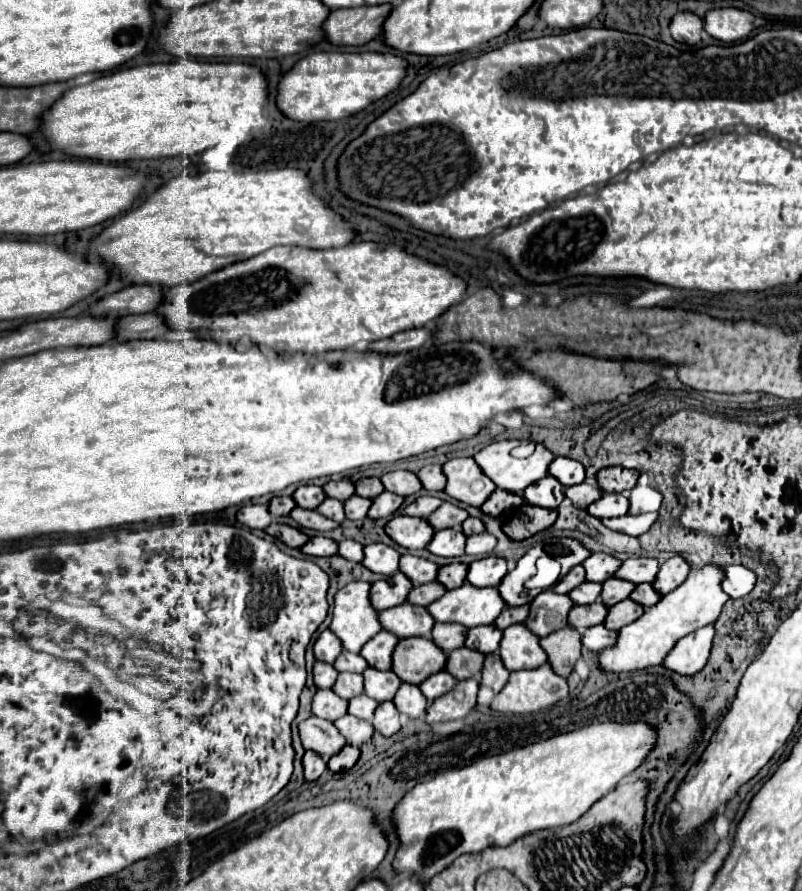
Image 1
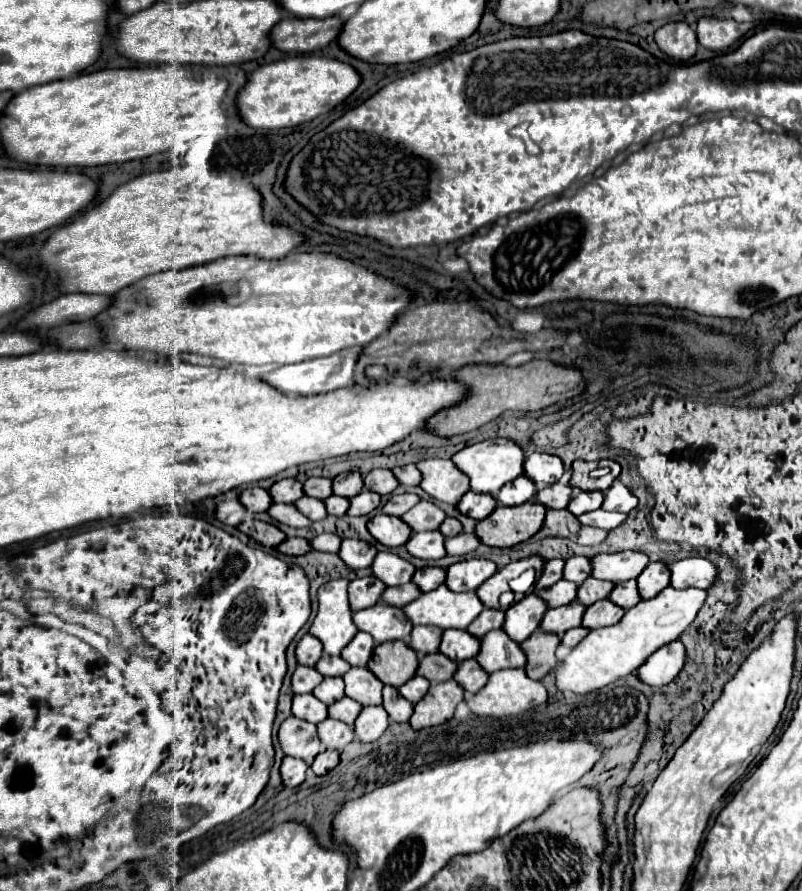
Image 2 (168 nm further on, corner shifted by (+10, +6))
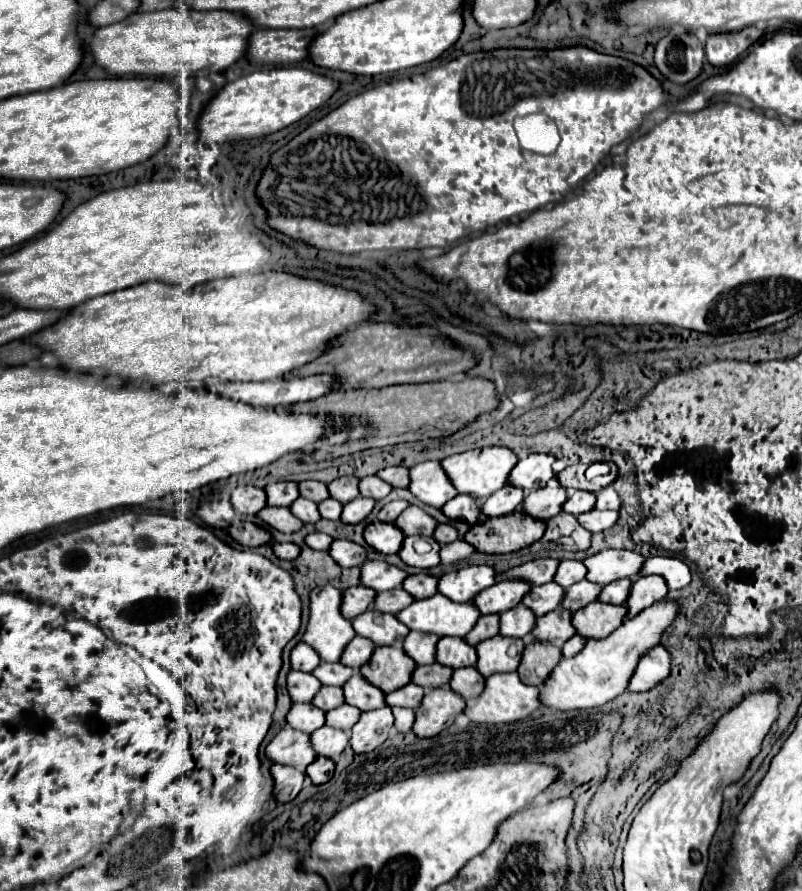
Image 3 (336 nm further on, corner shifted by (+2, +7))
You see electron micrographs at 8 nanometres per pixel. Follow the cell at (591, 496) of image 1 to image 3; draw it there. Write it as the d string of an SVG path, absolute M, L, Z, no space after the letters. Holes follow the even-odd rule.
M552 480L548 486L530 492L524 498L522 510L534 518L542 518L548 520L552 516L556 516L558 512L562 512L564 502L568 500L568 492L564 486L560 486L556 480Z

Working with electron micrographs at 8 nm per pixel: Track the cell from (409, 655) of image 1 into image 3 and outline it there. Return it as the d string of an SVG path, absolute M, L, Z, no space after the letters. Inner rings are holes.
M378 646L374 650L374 658L378 668L372 670L368 664L362 668L362 674L368 682L376 684L380 690L394 692L402 686L406 686L412 680L412 670L416 668L416 662L404 652L404 648L394 646Z

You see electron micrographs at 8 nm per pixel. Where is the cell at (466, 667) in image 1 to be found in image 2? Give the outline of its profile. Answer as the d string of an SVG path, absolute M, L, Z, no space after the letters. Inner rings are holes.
M434 653L434 655L426 655L420 659L416 675L426 677L430 683L442 683L442 681L452 679L456 667L458 665L450 661L448 657L444 657L442 653Z

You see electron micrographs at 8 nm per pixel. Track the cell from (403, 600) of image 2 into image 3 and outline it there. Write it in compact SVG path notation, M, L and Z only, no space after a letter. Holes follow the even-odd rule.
M394 588L394 590L388 590L388 592L378 592L378 596L374 600L374 606L380 608L380 612L396 614L412 602L414 602L414 598L404 588Z

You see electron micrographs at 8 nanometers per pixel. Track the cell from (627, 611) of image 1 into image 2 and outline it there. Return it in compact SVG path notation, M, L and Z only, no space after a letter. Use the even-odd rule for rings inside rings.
M596 601L594 605L586 607L584 611L584 621L582 627L586 629L600 629L608 625L616 625L624 615L624 609L618 605L612 605L612 601Z

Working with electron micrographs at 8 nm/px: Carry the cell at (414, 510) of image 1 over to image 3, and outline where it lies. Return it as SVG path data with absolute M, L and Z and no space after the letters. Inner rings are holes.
M396 500L396 502L390 502L390 504L386 504L382 510L380 510L380 514L378 514L378 520L382 520L382 522L396 522L396 518L402 514L402 510L404 508L408 508L410 504L406 502L406 500Z

